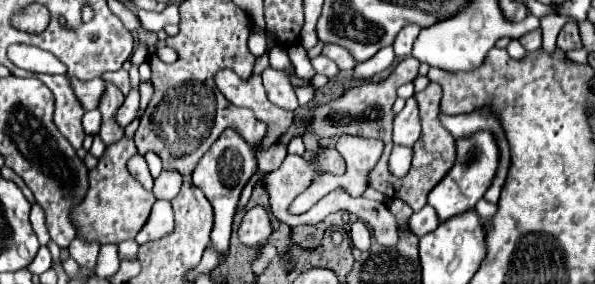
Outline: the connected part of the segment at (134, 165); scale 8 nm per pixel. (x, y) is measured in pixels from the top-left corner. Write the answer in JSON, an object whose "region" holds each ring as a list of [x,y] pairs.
{"region":[[[135,154],[131,160],[129,160],[129,172],[147,188],[147,190],[151,190],[153,188],[153,178],[151,178],[151,174],[149,174],[149,166],[147,166],[147,162],[145,162],[145,158],[141,156],[141,154]]]}

